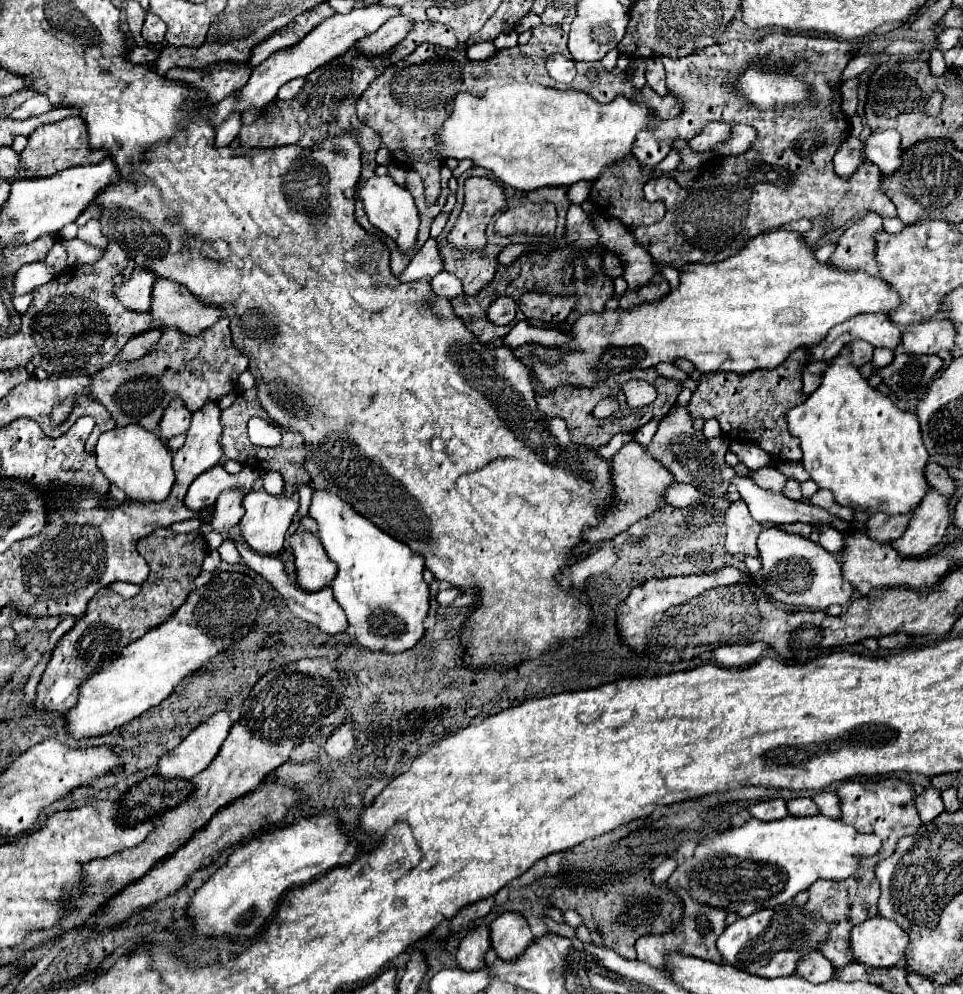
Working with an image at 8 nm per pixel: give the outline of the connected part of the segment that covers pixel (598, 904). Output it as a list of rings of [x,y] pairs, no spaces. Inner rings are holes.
[[[647,870],[633,876],[617,880],[613,884],[603,884],[601,888],[557,888],[551,896],[553,906],[559,910],[575,910],[581,914],[583,924],[589,928],[593,944],[603,944],[619,952],[623,958],[635,958],[635,942],[645,934],[665,934],[673,930],[683,916],[681,900],[673,890],[665,890],[665,884],[653,886]]]

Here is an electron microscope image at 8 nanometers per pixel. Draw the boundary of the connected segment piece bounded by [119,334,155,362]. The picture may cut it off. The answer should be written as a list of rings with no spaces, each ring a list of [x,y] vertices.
[[[139,334],[139,338],[131,338],[127,342],[127,346],[123,346],[123,350],[119,352],[119,360],[139,360],[143,358],[151,348],[155,348],[155,344],[151,344],[149,348],[143,348],[143,334]]]

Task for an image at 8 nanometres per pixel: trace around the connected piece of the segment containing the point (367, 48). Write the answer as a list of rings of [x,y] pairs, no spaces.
[[[393,16],[377,32],[359,40],[355,44],[355,50],[359,52],[359,56],[365,56],[365,58],[381,56],[381,54],[389,52],[393,46],[397,46],[407,36],[409,28],[411,28],[411,22],[407,18]]]

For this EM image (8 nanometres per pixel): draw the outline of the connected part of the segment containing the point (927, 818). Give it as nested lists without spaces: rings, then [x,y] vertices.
[[[923,790],[923,794],[917,796],[915,806],[917,806],[917,812],[919,812],[923,824],[935,820],[945,810],[943,802],[941,802],[941,796],[939,796],[937,790]]]

